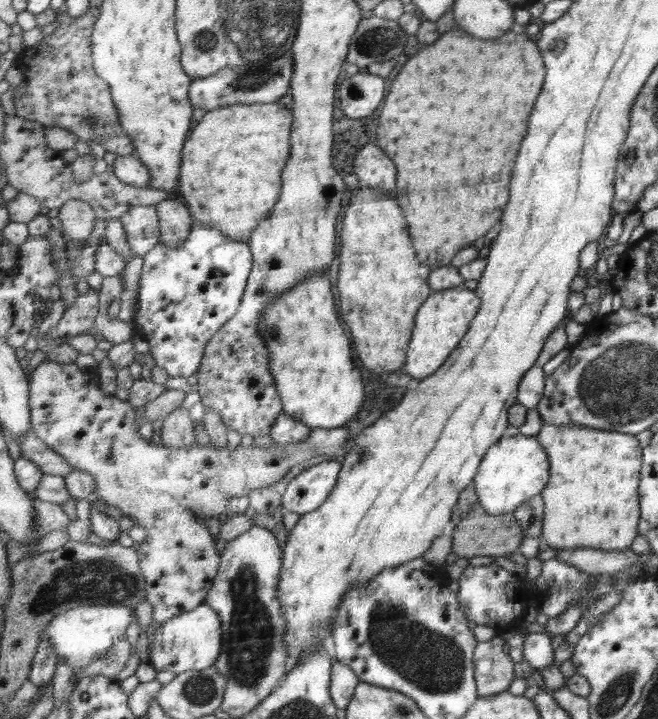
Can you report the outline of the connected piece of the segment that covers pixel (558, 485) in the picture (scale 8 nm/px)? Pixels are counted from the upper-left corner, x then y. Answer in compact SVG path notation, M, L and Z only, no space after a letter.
M543 423L540 431L536 435L545 447L546 454L549 455L550 482L545 486L544 492L539 495L543 500L543 525L541 538L546 540L550 547L556 549L581 549L599 548L600 550L628 550L634 542L634 538L640 533L640 476L642 448L638 440L632 434L624 434L621 431L606 431L580 426L579 424L567 424L566 426L554 426L553 424Z

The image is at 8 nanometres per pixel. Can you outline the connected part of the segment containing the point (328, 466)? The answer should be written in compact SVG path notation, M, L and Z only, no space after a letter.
M340 460L322 461L305 468L287 484L283 506L301 516L320 508L336 484L338 472Z

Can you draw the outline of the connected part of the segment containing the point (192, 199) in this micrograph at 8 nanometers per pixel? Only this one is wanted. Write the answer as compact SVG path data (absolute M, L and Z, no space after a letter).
M279 101L249 105L230 105L226 110L208 111L196 123L190 142L186 142L180 175L179 199L187 206L191 219L206 227L216 227L233 239L248 242L258 220L268 217L280 197L280 174L290 156L292 114Z

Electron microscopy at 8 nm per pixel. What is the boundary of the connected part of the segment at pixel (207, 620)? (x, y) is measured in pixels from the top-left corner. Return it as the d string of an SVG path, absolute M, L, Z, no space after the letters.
M205 602L190 612L184 612L170 619L160 628L150 627L145 630L150 640L149 662L156 671L172 672L175 675L190 670L205 670L216 663L220 650L223 649L224 632L220 617L213 607Z

